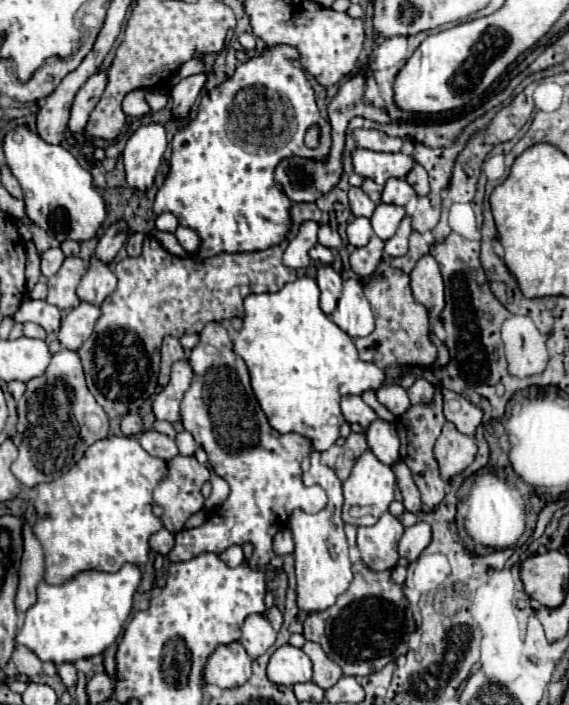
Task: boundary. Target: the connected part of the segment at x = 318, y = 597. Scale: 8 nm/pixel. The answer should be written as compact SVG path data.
M310 453L310 469L304 473L304 483L318 483L328 493L328 505L310 515L304 511L294 511L290 515L290 531L294 537L294 559L296 559L296 603L302 611L324 611L336 603L336 597L342 595L352 583L352 561L348 557L348 543L344 535L342 511L342 483L336 477L334 469L320 463L320 453Z

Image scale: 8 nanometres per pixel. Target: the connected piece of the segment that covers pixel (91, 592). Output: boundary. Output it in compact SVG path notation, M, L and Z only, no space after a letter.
M126 563L116 573L80 571L62 585L40 581L36 587L36 603L26 611L24 625L16 633L16 643L34 651L40 661L56 665L104 653L116 641L132 611L132 597L140 577L140 569Z

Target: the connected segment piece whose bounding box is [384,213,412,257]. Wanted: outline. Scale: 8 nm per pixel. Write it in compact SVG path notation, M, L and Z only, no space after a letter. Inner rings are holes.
M406 213L406 217L400 221L398 225L398 231L394 233L394 237L390 237L386 241L386 247L384 247L384 253L388 257L400 257L400 255L406 255L408 251L408 237L410 237L410 215Z

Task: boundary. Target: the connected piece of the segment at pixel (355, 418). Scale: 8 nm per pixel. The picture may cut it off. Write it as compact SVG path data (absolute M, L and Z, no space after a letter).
M344 395L340 405L342 405L342 415L348 423L358 423L360 427L368 429L368 425L376 419L376 413L362 401L362 397Z

